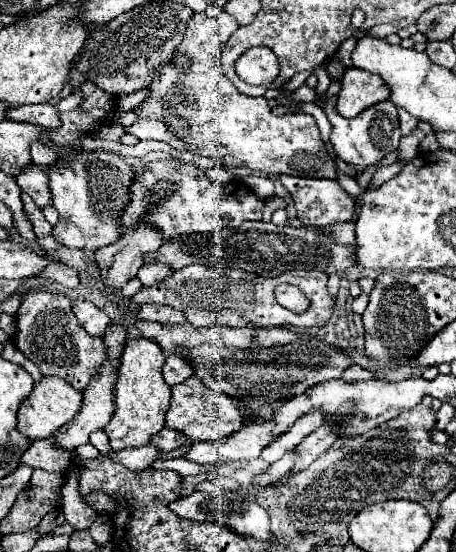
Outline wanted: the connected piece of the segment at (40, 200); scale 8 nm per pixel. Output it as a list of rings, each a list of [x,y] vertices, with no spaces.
[[[26,167],[18,177],[16,183],[22,193],[30,195],[38,207],[50,203],[50,189],[48,189],[48,175],[42,169]]]

